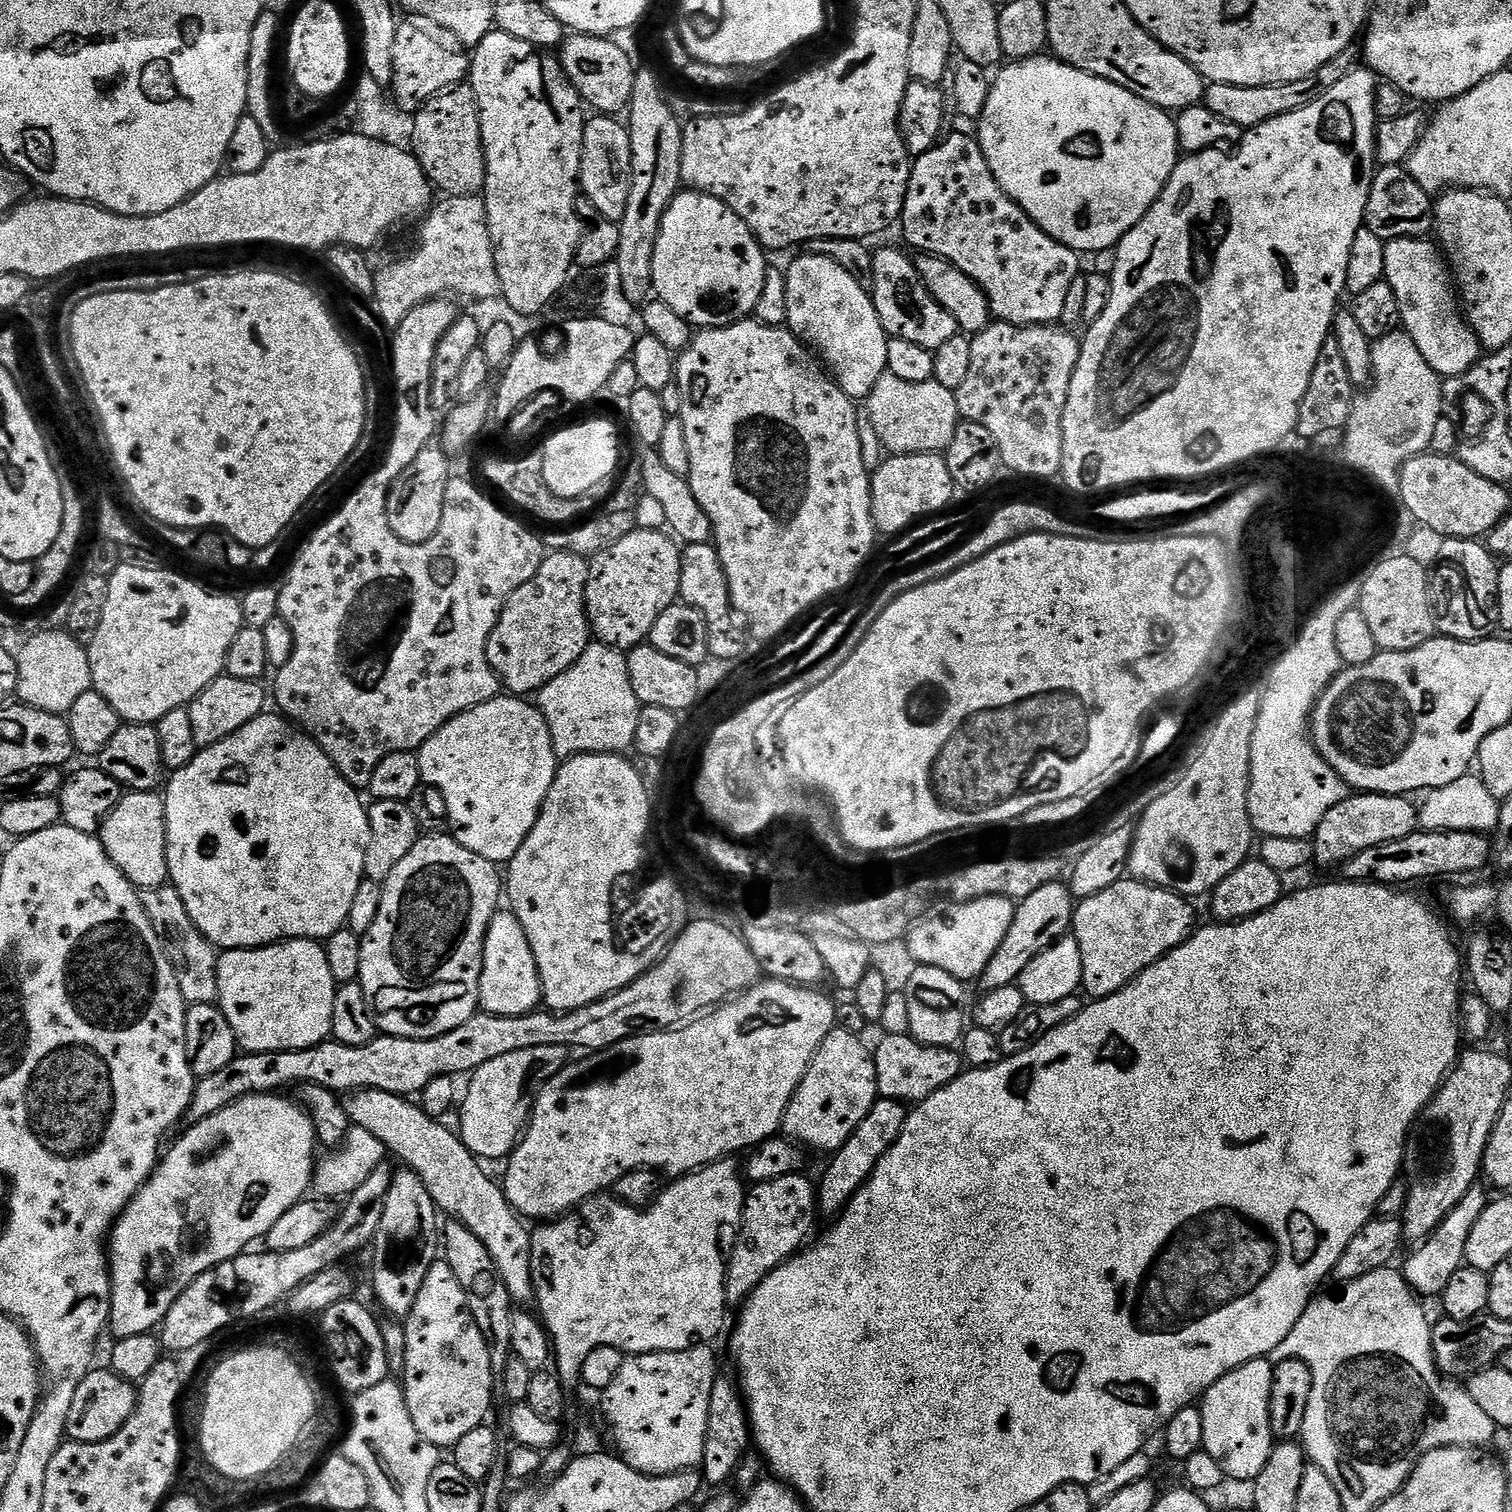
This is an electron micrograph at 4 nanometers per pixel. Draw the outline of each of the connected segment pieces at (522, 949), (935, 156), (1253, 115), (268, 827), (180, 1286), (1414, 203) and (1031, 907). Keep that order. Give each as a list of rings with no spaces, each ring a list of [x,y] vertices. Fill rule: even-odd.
[[[511,910],[497,911],[496,917],[490,922],[484,943],[480,1008],[489,1016],[521,1016],[537,1011],[543,998],[538,962],[534,962],[534,950],[530,950],[522,922],[518,922]]]
[[[956,130],[951,134],[945,135],[940,143],[935,144],[929,152],[915,157],[912,165],[912,173],[910,174],[910,182],[906,190],[906,202],[904,203],[904,215],[902,217],[904,236],[917,248],[915,250],[917,253],[941,256],[942,258],[946,258],[954,266],[958,266],[958,270],[962,270],[962,274],[970,274],[970,278],[974,278],[974,282],[978,282],[978,286],[986,294],[986,298],[989,302],[991,302],[992,314],[997,321],[1016,324],[1018,327],[1055,325],[1062,318],[1062,310],[1066,306],[1066,294],[1069,293],[1070,286],[1074,283],[1074,278],[1081,275],[1081,257],[1072,248],[1068,248],[1062,242],[1050,238],[1050,234],[1046,234],[1038,227],[1037,224],[1024,213],[1019,204],[1015,204],[1015,202],[1008,197],[1006,190],[1002,190],[1002,186],[998,186],[998,182],[994,178],[994,174],[982,154],[979,140],[976,139],[975,135],[968,134],[968,136],[963,136],[961,132],[960,130]]]
[[[1355,47],[1342,50],[1338,58],[1326,62],[1326,66],[1318,66],[1314,74],[1306,78],[1298,78],[1298,82],[1282,82],[1270,86],[1230,86],[1229,84],[1209,83],[1204,90],[1203,105],[1218,118],[1226,118],[1226,122],[1234,122],[1234,126],[1242,129],[1257,128],[1262,122],[1270,122],[1270,118],[1278,118],[1282,114],[1290,114],[1294,110],[1302,110],[1302,106],[1310,106],[1310,102],[1318,102],[1326,90],[1334,90],[1346,74],[1350,74],[1358,64],[1358,52]]]
[[[265,711],[254,718],[254,722],[246,722],[246,726],[230,734],[230,738],[222,738],[222,742],[199,749],[186,767],[171,773],[172,781],[167,781],[168,789],[164,788],[162,792],[166,806],[169,881],[178,890],[178,894],[182,894],[182,902],[186,902],[186,911],[190,913],[190,918],[194,918],[194,926],[198,926],[202,935],[220,950],[262,948],[266,944],[278,944],[282,940],[323,942],[347,925],[354,894],[358,894],[358,886],[366,879],[364,867],[370,842],[370,822],[365,801],[360,801],[361,793],[350,782],[346,782],[346,778],[342,778],[334,762],[307,732],[283,715],[271,711]]]
[[[284,1094],[247,1096],[222,1110],[218,1110],[218,1114],[210,1114],[210,1118],[191,1125],[187,1130],[189,1132],[169,1152],[167,1149],[163,1153],[162,1159],[157,1163],[151,1178],[140,1187],[138,1194],[129,1202],[127,1210],[121,1214],[116,1225],[112,1228],[110,1237],[110,1271],[112,1273],[110,1332],[113,1332],[113,1337],[116,1340],[147,1336],[153,1330],[159,1329],[160,1325],[164,1323],[170,1306],[174,1306],[174,1302],[178,1302],[178,1298],[186,1290],[186,1286],[190,1286],[190,1282],[194,1282],[194,1278],[206,1274],[206,1270],[216,1268],[230,1258],[239,1256],[249,1246],[255,1245],[252,1244],[255,1240],[263,1241],[268,1235],[270,1226],[274,1226],[274,1222],[278,1222],[278,1218],[282,1218],[282,1214],[286,1214],[286,1210],[293,1208],[299,1200],[305,1199],[313,1187],[314,1169],[318,1163],[316,1128],[303,1107],[296,1102],[291,1104],[284,1097]]]
[[[1395,164],[1377,171],[1370,186],[1370,198],[1364,211],[1364,227],[1374,230],[1384,241],[1398,238],[1424,238],[1433,231],[1436,222],[1433,197],[1408,173],[1407,167]]]
[[[1057,882],[1050,886],[1042,886],[1030,894],[1030,898],[1016,904],[1014,922],[1010,922],[1010,930],[1006,930],[1006,938],[1002,946],[994,952],[994,958],[986,966],[986,970],[978,977],[985,993],[998,990],[1002,986],[1016,984],[1022,970],[1038,958],[1051,944],[1057,944],[1061,938],[1069,935],[1072,926],[1072,916],[1076,913],[1077,901],[1072,895],[1072,889],[1067,883]]]

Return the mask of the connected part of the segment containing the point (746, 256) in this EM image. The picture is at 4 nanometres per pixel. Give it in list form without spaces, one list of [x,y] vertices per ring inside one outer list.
[[[681,190],[677,192],[670,202],[670,206],[662,218],[662,226],[658,230],[658,242],[654,242],[652,291],[655,299],[666,302],[666,306],[670,306],[670,310],[674,310],[674,314],[679,314],[681,318],[686,318],[686,322],[691,324],[693,329],[724,328],[728,324],[735,324],[736,321],[751,317],[755,313],[758,306],[758,298],[762,298],[762,286],[770,267],[769,261],[764,261],[764,256],[766,256],[765,249],[761,248],[752,231],[746,226],[746,222],[742,222],[742,218],[738,218],[738,214],[734,214],[734,210],[730,210],[730,206],[726,206],[726,202],[722,202],[705,192]]]

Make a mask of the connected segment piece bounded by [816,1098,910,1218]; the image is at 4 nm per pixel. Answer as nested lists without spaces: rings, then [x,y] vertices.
[[[876,1099],[870,1114],[866,1114],[866,1118],[858,1122],[854,1134],[850,1134],[850,1138],[846,1138],[843,1146],[829,1159],[832,1161],[829,1162],[824,1177],[818,1180],[816,1202],[823,1215],[825,1212],[828,1218],[836,1218],[843,1213],[845,1206],[852,1201],[860,1188],[874,1174],[874,1166],[878,1166],[886,1150],[890,1150],[894,1142],[898,1142],[906,1126],[909,1111],[909,1105],[903,1100]]]

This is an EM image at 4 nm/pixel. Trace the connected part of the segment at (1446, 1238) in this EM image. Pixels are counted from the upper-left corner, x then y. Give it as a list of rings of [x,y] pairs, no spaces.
[[[1483,1183],[1473,1184],[1470,1190],[1466,1190],[1462,1202],[1458,1202],[1458,1206],[1454,1206],[1454,1210],[1446,1214],[1444,1221],[1419,1246],[1413,1247],[1416,1249],[1413,1250],[1412,1257],[1402,1265],[1402,1271],[1404,1280],[1417,1297],[1443,1297],[1454,1270],[1465,1267],[1466,1242],[1474,1230],[1474,1225],[1478,1223],[1482,1210],[1486,1210],[1486,1206],[1490,1203],[1487,1191],[1489,1192],[1489,1189]]]

